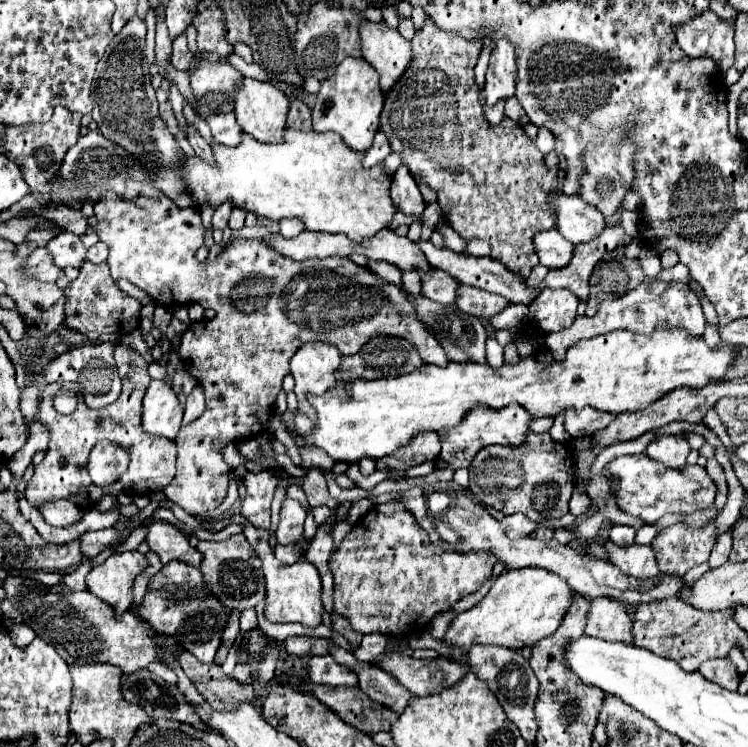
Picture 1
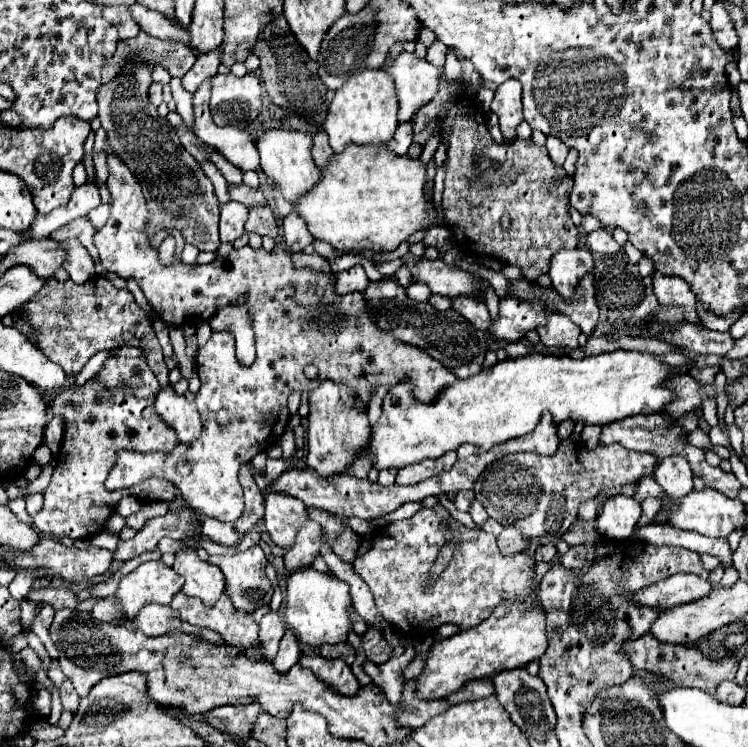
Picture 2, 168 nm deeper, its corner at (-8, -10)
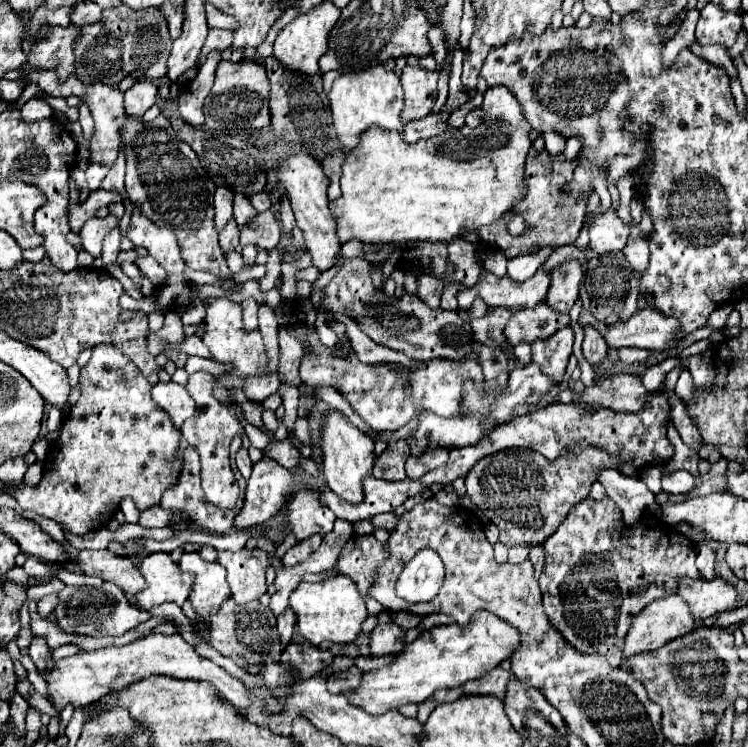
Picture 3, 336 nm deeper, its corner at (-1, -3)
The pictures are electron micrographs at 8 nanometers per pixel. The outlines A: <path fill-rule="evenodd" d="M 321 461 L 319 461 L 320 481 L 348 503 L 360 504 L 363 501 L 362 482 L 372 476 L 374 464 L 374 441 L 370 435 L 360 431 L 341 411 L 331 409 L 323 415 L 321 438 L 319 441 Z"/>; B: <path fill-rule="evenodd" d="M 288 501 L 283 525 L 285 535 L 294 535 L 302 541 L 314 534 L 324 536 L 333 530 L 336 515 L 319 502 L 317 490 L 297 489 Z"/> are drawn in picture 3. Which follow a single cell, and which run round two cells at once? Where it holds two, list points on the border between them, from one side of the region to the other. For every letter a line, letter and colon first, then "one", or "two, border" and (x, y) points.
A: one
B: one

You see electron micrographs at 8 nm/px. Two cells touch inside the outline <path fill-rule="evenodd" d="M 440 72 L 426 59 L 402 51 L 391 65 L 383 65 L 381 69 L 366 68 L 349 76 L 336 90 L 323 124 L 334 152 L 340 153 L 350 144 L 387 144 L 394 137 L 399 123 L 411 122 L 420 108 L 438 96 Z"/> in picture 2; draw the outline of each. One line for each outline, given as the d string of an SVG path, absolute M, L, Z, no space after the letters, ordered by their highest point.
M402 51L391 65L383 65L381 68L394 79L399 97L398 121L399 123L411 122L420 111L420 108L426 106L433 98L438 96L439 83L441 79L437 66L430 64L426 59L416 57L414 53Z
M364 69L349 76L345 84L336 90L334 99L329 103L328 115L323 124L323 131L329 137L329 143L335 153L340 153L347 149L350 144L358 145L378 145L387 144L394 137L398 121L399 97L394 79L382 69Z

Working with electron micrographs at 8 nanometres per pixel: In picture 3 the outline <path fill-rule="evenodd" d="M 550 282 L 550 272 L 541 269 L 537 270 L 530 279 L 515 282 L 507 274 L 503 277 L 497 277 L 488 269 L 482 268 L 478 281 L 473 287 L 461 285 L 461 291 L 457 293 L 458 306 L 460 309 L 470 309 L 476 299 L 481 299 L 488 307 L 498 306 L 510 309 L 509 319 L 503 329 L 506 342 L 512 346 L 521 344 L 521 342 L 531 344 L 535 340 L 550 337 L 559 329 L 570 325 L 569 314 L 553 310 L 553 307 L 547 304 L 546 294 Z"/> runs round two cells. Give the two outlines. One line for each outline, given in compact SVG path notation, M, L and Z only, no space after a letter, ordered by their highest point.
M482 268L477 283L473 287L461 285L457 293L460 309L470 309L476 299L481 299L488 307L498 306L506 309L532 308L540 301L546 300L550 272L537 270L535 275L523 282L513 281L509 275L497 277Z
M547 300L533 305L532 308L510 310L510 316L503 329L505 340L512 346L521 342L530 343L550 337L559 329L570 325L569 314L553 310Z

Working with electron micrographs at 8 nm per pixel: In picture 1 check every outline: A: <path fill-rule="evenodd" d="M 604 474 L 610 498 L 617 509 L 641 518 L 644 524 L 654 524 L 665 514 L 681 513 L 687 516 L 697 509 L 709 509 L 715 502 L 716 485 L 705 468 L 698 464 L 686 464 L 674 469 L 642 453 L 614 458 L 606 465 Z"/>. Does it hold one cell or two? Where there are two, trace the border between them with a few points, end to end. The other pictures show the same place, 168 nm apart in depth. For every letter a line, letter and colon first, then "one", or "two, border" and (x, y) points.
A: one

